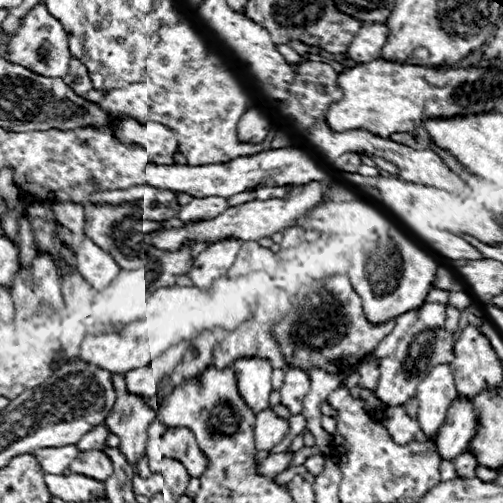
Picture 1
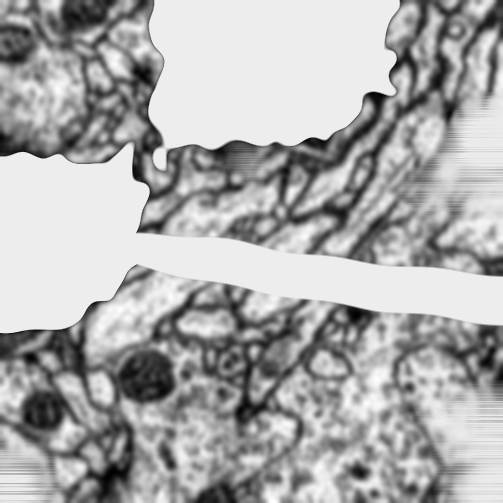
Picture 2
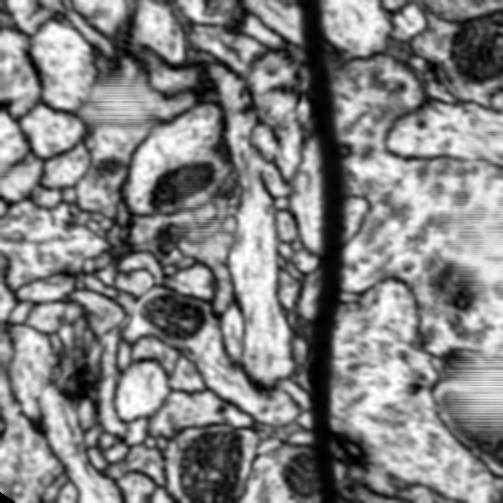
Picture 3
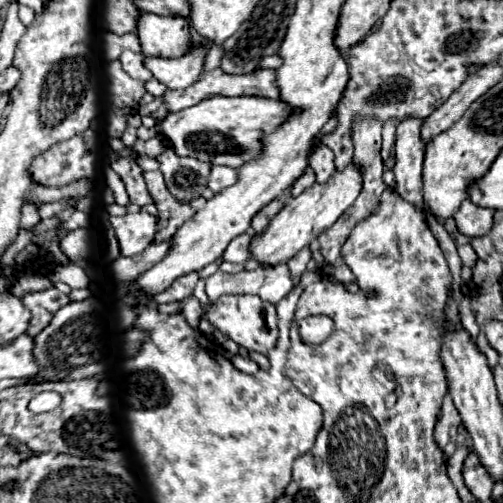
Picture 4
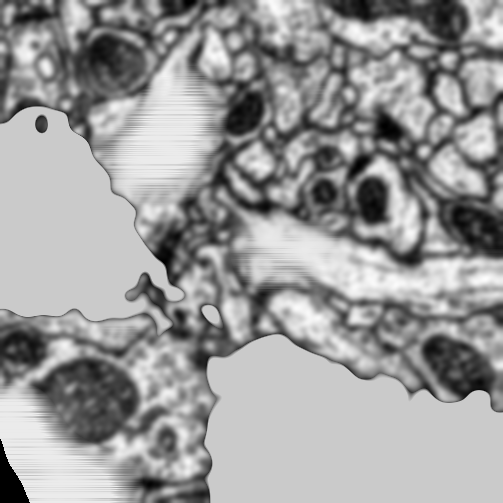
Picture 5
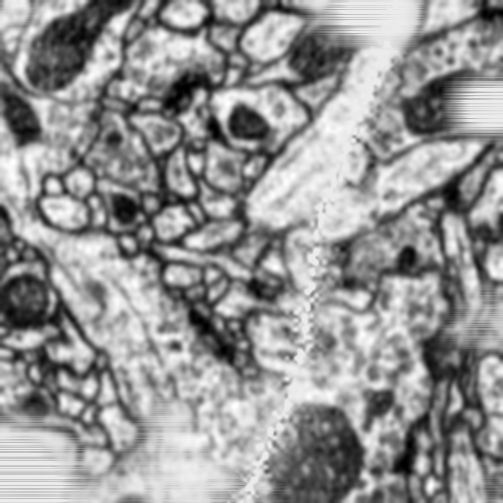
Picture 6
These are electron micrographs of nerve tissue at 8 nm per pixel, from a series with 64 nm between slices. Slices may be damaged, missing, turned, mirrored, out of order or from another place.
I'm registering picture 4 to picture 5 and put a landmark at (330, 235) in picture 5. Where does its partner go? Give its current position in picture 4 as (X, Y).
(230, 180)

